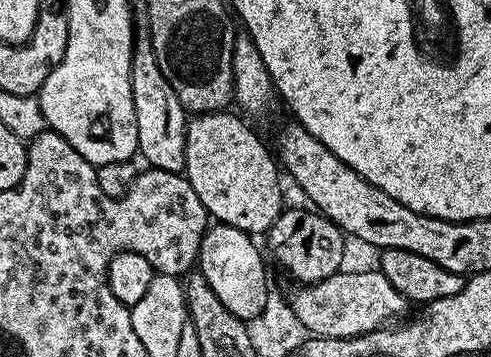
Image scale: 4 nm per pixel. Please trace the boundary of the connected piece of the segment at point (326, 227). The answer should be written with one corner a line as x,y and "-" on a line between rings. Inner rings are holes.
304,206
305,208
291,207
281,211
279,217
272,222
271,229
266,233
268,247
272,250
277,265
285,267
300,285
317,283
326,277
335,275
345,266
346,236
344,232
315,209
309,209
307,206

